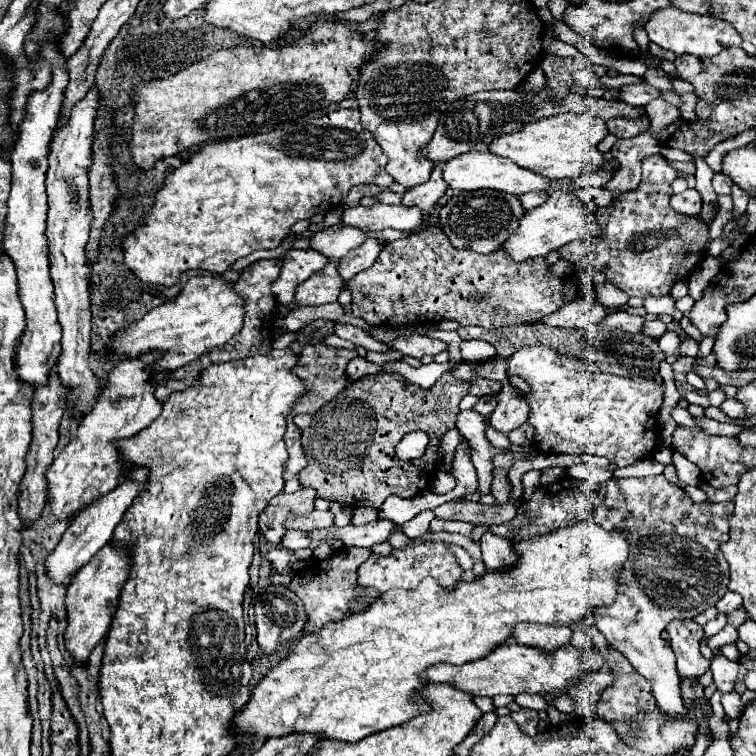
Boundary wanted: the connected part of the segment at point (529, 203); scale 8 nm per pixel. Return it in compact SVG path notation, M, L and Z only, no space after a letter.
M528 192L528 194L520 196L520 202L526 210L530 210L530 208L536 208L536 206L544 204L546 198L548 198L548 192Z

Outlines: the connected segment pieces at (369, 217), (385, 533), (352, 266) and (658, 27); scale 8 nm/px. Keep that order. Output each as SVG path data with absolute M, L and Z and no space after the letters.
M374 204L374 206L356 206L348 208L342 214L342 222L350 226L360 226L362 230L410 230L418 228L424 220L418 206L402 204Z
M376 520L370 522L368 526L346 526L346 528L338 528L332 526L328 530L312 530L312 540L320 540L320 538L340 538L346 546L366 546L372 548L380 542L388 542L390 534L398 528L398 524L394 524L392 520Z
M370 238L368 242L364 242L364 246L352 250L344 258L340 258L338 270L340 270L340 276L344 278L344 282L348 282L354 274L370 268L376 262L382 248L384 248L384 242L380 242L376 238Z
M662 8L658 14L652 14L652 18L646 22L646 32L652 42L656 42L664 50L672 50L674 54L692 54L692 56L716 56L724 48L730 46L740 46L742 38L736 28L730 22L724 22L720 18L712 18L710 14L700 16L700 14L690 14L682 12L678 8Z

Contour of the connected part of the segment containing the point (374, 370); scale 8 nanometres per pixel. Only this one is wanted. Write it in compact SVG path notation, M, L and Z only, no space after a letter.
M358 358L356 362L348 364L348 376L352 376L354 380L358 380L364 374L378 374L378 372L384 372L386 368L388 368L388 362L374 364L374 362L368 362L364 358Z

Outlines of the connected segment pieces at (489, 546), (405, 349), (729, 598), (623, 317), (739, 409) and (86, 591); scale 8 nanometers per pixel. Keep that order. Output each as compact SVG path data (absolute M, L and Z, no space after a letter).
M486 532L480 538L480 548L486 570L502 570L504 566L512 566L512 562L516 562L516 556L512 554L512 542L504 536Z
M406 336L406 338L398 338L396 342L392 342L392 348L406 354L406 356L414 356L414 358L422 358L422 356L436 356L440 352L448 352L448 344L438 340L438 338L428 338L428 336Z
M726 592L726 594L720 598L720 602L716 604L718 612L722 612L722 614L730 614L732 610L736 610L736 608L740 608L740 606L742 606L742 598L740 598L738 594L734 594L734 592Z
M612 312L608 314L608 318L602 322L604 328L620 328L626 332L642 332L644 328L644 316L634 316L628 312Z
M728 398L728 400L720 406L720 410L724 410L730 418L742 418L742 416L744 416L744 404L740 404L740 402L734 400L734 398Z
M108 542L86 566L82 566L66 594L66 610L68 610L68 628L64 634L66 648L72 652L76 662L88 662L94 646L100 642L100 638L108 632L112 616L116 612L116 602L120 596L120 590L128 578L130 570L130 552L124 546L116 546L114 542Z

